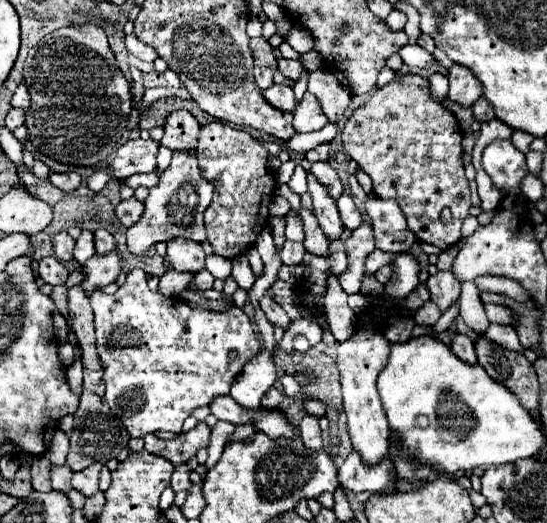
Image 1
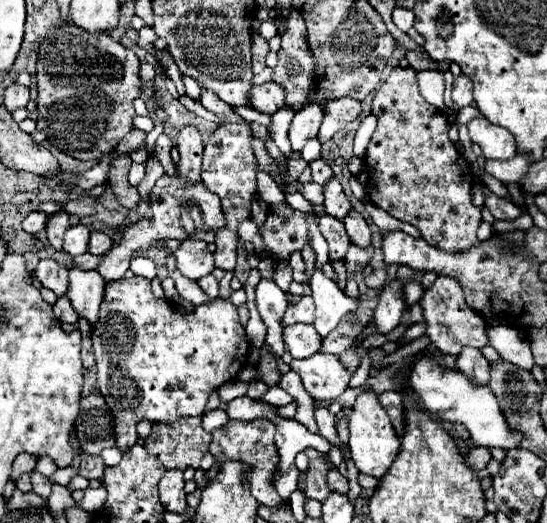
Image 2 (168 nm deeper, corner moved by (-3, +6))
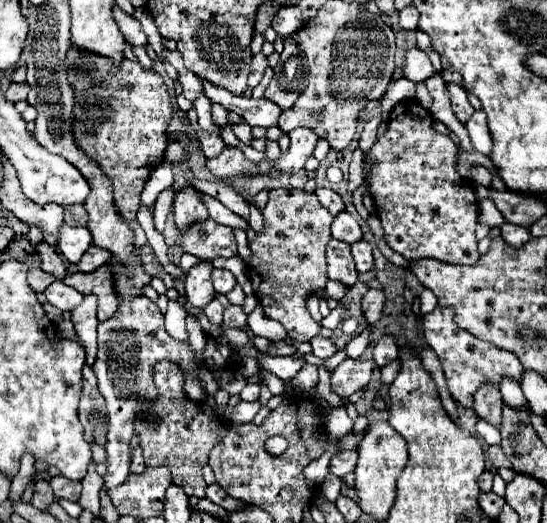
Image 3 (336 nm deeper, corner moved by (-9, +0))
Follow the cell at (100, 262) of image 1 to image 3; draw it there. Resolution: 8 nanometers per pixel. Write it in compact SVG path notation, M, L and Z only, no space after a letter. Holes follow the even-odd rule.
M83 297L83 303L71 311L71 321L75 325L77 337L85 349L85 363L93 365L97 355L97 299L95 297Z

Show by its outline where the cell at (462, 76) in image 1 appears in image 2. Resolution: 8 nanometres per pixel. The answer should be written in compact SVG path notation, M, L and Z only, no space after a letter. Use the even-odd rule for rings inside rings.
M461 73L459 77L455 77L451 97L453 97L453 103L459 109L471 105L473 103L473 83L471 83L471 77L467 77L465 73Z

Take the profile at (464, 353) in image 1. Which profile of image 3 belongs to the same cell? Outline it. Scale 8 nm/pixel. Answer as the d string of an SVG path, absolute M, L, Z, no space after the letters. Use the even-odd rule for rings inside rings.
M481 385L475 397L477 417L495 427L501 427L501 409L503 409L503 401L499 389L493 389L493 385Z

